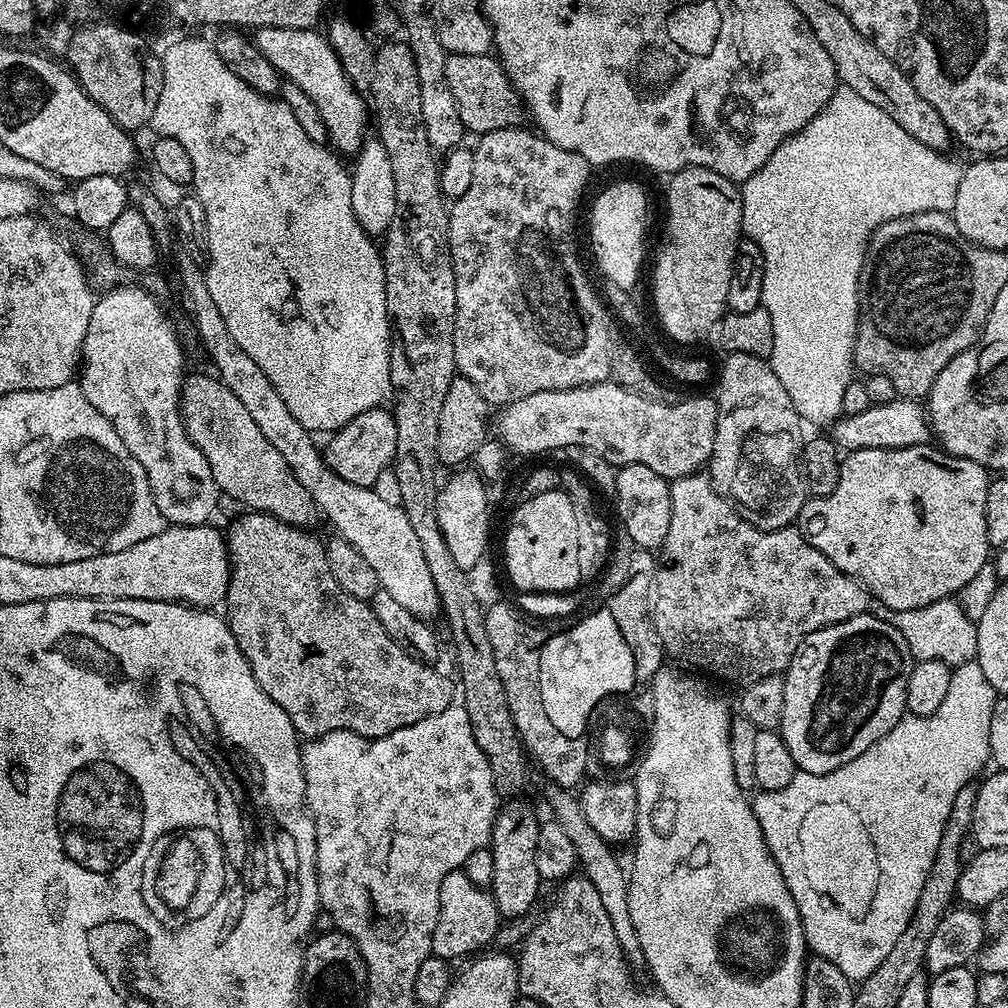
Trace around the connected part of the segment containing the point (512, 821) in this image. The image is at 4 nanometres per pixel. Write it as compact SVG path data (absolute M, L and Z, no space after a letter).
M512 798L508 804L496 813L496 820L492 823L492 839L490 847L494 854L494 878L490 891L496 908L505 921L516 920L524 916L536 904L540 896L542 881L538 874L536 861L536 847L541 821L536 820L536 812L524 801L524 798Z

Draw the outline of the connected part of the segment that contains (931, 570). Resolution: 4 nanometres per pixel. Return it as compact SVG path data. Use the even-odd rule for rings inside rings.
M931 443L909 448L863 448L857 452L848 452L843 457L840 481L834 494L810 498L802 506L798 527L806 542L814 546L814 550L822 550L822 554L826 554L826 558L830 558L830 562L834 562L838 570L842 570L847 576L856 577L871 595L881 599L890 610L918 610L919 607L955 597L966 586L966 582L970 581L984 564L989 563L990 545L986 538L986 490L989 479L989 469L982 467L978 462L970 462L961 456L952 456Z

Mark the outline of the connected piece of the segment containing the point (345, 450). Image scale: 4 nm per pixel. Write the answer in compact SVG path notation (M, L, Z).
M385 407L371 408L333 433L324 446L324 460L339 477L364 487L375 487L384 470L393 465L397 452L395 415Z

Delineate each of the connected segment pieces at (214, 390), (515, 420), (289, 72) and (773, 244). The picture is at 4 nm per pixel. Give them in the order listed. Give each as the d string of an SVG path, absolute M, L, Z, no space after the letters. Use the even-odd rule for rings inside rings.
M215 375L192 376L184 380L180 390L180 416L184 421L185 434L205 455L210 473L219 491L245 504L245 509L276 516L282 522L295 524L297 528L311 529L318 520L316 503L310 494L294 478L286 458L266 442L262 430L258 430L254 418L246 406Z
M605 382L603 384L589 384L586 388L571 388L570 390L546 390L538 394L530 394L526 398L518 398L518 402L510 402L503 405L499 409L500 412L496 416L496 432L494 428L495 439L504 445L509 453L517 452L520 456L536 456L539 452L556 452L559 450L567 450L570 446L580 445L583 448L594 450L596 454L602 458L606 458L606 462L623 466L626 464L645 464L650 466L650 470L654 470L654 474L662 474L664 479L671 482L689 476L691 472L699 472L707 465L708 459L712 456L712 447L714 446L714 434L716 433L716 401L711 395L708 396L692 396L689 400L680 400L677 404L668 404L667 399L656 400L643 396L640 393L631 392L624 389L622 385L613 382Z
M257 28L254 43L284 80L298 86L318 106L328 131L327 143L337 153L355 157L366 139L364 123L369 123L370 108L365 97L363 100L363 95L348 81L327 35L316 28Z
M840 86L834 95L830 98L830 102L826 102L826 106L820 113L810 121L801 132L795 132L789 136L778 146L778 150L774 150L774 154L770 154L770 158L766 158L766 162L761 166L751 178L743 181L740 188L740 197L742 198L742 232L747 239L753 240L758 246L758 250L762 250L762 258L764 259L764 277L762 278L762 298L760 303L764 309L770 314L770 322L774 322L774 346L772 347L772 355L770 363L774 374L778 374L778 382L782 382L782 386L786 386L786 394L790 394L790 402L794 402L796 413L800 415L801 421L812 424L831 425L840 419L842 415L842 394L846 394L846 386L854 378L854 365L852 363L852 347L856 341L856 327L860 321L860 306L862 303L862 273L866 268L866 253L868 251L868 242L872 238L878 226L882 226L886 222L890 222L894 218L902 218L903 216L913 216L919 212L946 212L951 213L954 206L954 198L958 198L958 182L962 171L961 165L956 165L954 161L947 160L943 151L927 148L922 142L918 142L914 138L910 138L910 134L906 134L906 130L902 130L902 126L898 126L898 122L894 122L894 118L890 118L890 114L886 114L886 110L882 110L878 106L874 106L871 102L866 102L866 98L862 98L862 94L854 94L854 90Z

